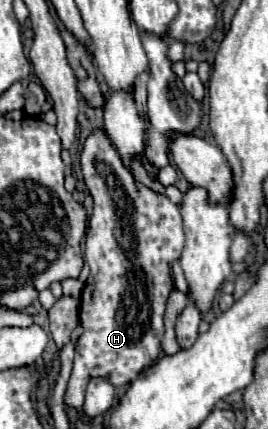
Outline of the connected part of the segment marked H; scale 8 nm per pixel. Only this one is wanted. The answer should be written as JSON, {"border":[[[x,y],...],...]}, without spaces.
{"border":[[[102,131],[90,133],[82,149],[80,163],[84,183],[94,199],[94,213],[88,221],[84,253],[90,265],[90,277],[80,295],[80,325],[84,331],[76,341],[74,369],[64,397],[64,401],[76,409],[84,405],[86,385],[92,377],[104,377],[114,387],[126,385],[134,381],[142,369],[146,369],[158,359],[162,351],[160,343],[164,337],[164,309],[168,295],[174,289],[174,277],[170,273],[170,267],[176,259],[180,259],[184,247],[184,231],[178,205],[174,205],[166,195],[154,193],[152,189],[136,181],[132,173],[122,165],[116,149]]]}

